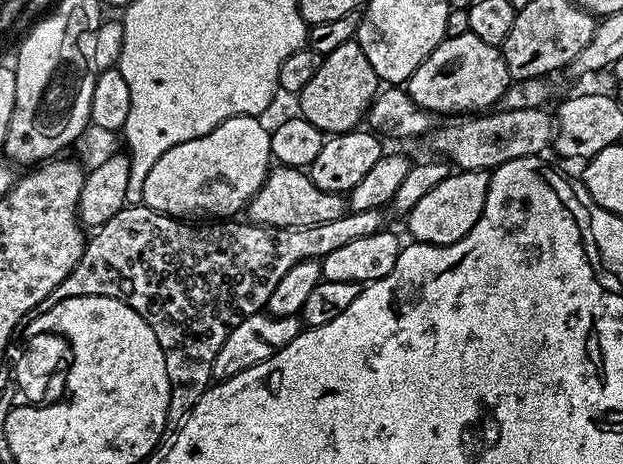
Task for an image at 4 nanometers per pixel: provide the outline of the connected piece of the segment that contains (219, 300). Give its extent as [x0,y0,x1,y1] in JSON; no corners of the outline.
[43,205,385,424]

